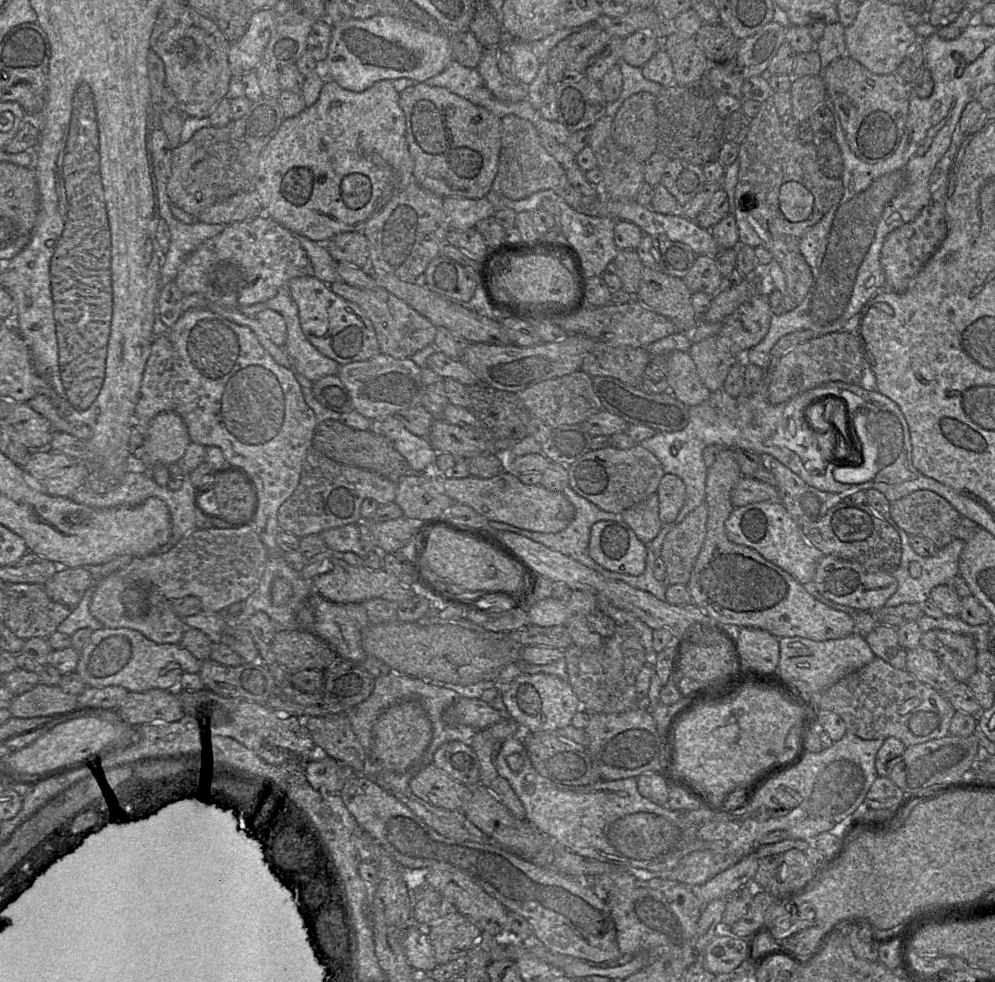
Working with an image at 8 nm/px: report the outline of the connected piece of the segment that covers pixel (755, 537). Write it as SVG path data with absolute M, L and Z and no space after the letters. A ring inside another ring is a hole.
M763 501L736 507L725 522L725 529L731 542L754 549L802 585L814 580L817 566L824 556L802 537L797 523L781 502Z

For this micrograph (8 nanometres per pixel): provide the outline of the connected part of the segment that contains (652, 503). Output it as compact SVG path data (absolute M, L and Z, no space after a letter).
M657 493L651 494L642 502L621 512L619 515L644 544L658 535L663 524L659 518L659 498Z

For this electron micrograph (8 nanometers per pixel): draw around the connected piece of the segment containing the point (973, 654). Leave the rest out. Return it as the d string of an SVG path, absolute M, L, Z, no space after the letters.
M934 629L922 634L920 646L934 652L958 682L967 682L978 671L978 650L966 635Z

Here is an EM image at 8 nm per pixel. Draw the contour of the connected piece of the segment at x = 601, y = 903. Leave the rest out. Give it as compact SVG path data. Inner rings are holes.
M354 770L353 775L346 781L343 789L341 790L340 795L343 798L347 808L349 809L351 814L355 817L357 822L362 826L362 828L364 828L402 867L410 869L427 868L433 870L448 871L465 876L466 878L480 886L491 897L493 897L502 905L504 905L508 911L515 912L518 915L525 918L532 926L534 937L553 952L596 963L612 961L620 958L623 955L621 954L617 944L616 940L617 930L614 920L611 916L610 909L606 902L600 897L598 897L593 891L593 889L590 887L589 879L578 879L574 877L568 877L554 870L538 866L529 860L523 859L521 856L509 850L501 849L492 845L481 844L472 841L458 841L455 839L444 837L441 834L439 834L436 830L434 830L432 827L427 825L419 816L417 816L409 807L407 807L405 804L399 801L392 793L381 787L372 779L365 777L364 775L360 775Z

